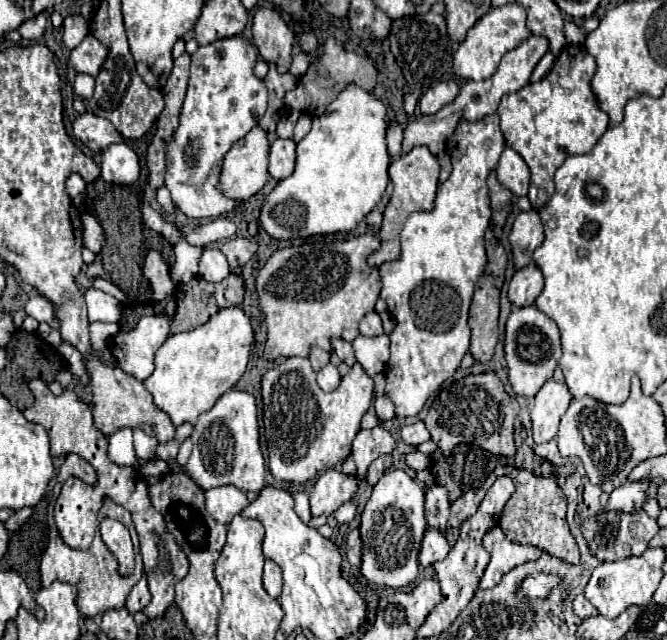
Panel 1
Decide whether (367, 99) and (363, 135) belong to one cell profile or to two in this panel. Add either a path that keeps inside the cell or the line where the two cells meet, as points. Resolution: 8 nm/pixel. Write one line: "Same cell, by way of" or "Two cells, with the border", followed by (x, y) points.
Same cell, by way of (360, 116)

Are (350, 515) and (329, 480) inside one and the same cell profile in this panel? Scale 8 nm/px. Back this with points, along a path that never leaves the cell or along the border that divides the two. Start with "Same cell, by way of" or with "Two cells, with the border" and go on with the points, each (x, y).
Two cells, with the border (333, 515), (338, 510), (338, 507), (342, 505), (342, 503), (349, 501), (353, 496), (355, 496)

